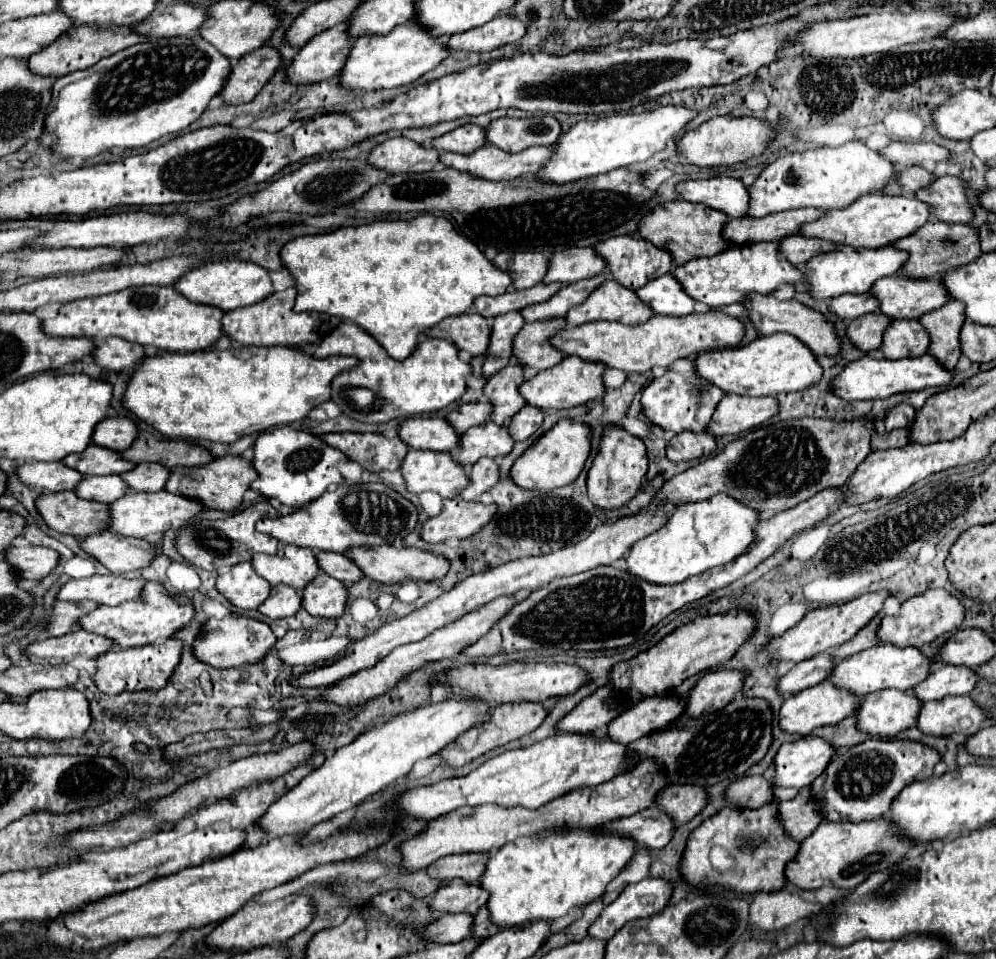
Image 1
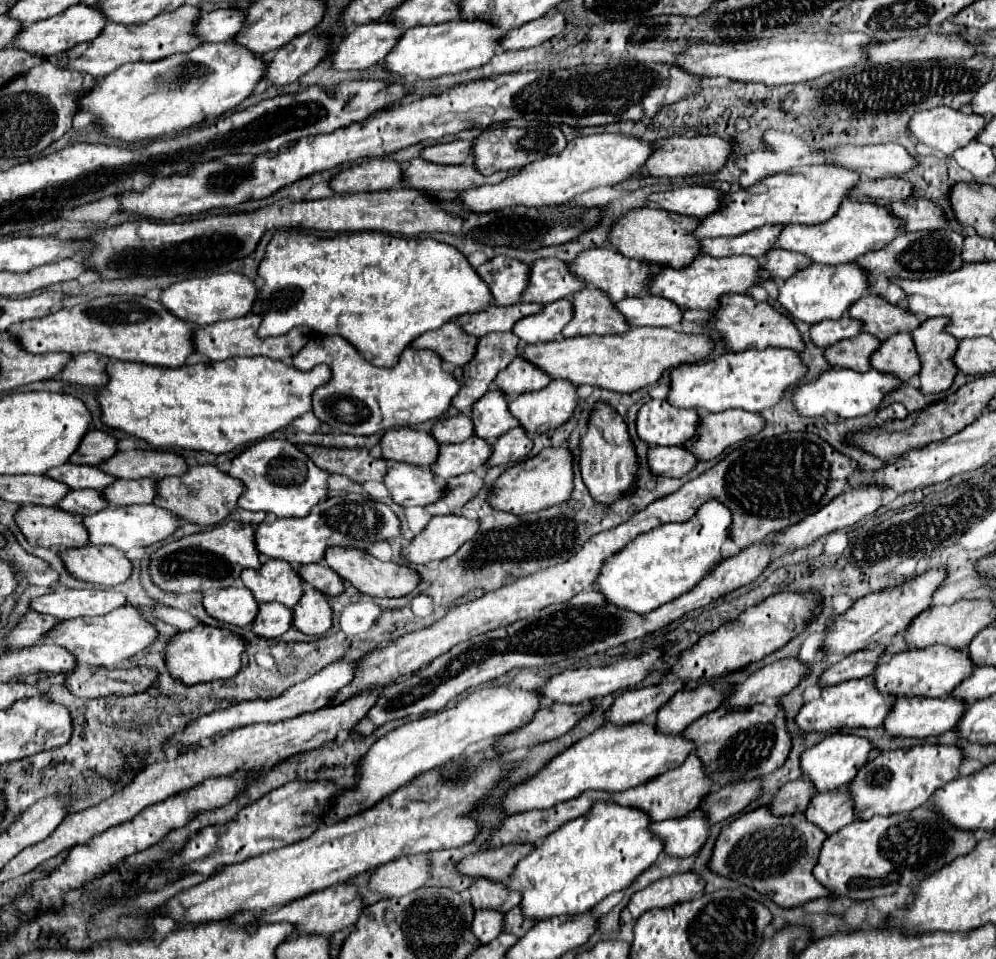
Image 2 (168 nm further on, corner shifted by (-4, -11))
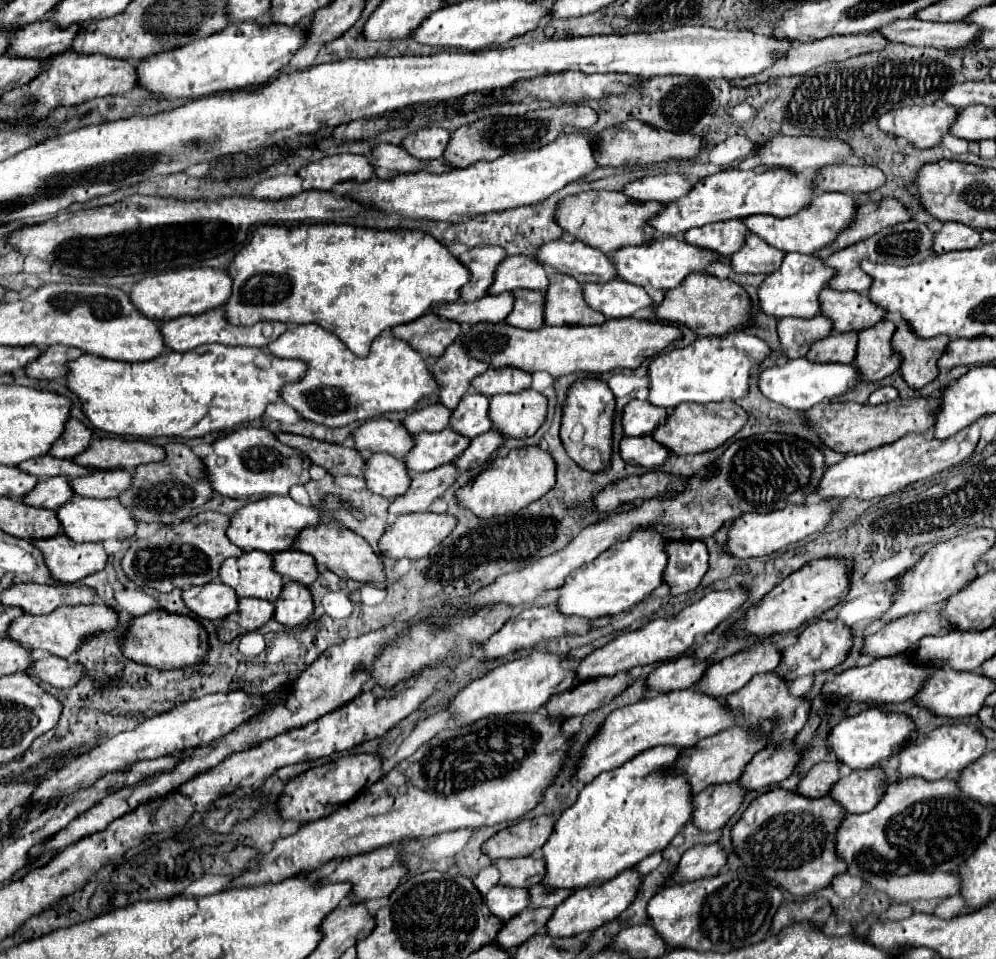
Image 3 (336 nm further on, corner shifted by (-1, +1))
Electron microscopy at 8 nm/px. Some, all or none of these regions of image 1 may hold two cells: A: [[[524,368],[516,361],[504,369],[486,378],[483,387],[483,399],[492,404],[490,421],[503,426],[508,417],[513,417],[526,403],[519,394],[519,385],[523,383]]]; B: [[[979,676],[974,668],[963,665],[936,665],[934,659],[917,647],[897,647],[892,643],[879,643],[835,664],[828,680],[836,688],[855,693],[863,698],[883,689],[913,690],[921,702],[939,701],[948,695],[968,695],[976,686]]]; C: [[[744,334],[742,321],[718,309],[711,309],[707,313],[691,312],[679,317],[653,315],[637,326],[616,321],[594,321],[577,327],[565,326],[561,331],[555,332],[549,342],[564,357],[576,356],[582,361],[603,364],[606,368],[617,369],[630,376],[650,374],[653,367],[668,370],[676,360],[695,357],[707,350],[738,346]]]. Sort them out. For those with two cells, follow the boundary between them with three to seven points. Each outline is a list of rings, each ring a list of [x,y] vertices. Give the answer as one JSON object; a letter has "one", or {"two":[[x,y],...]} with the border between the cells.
{"A":"one","B":{"two":[[935,664],[929,670],[929,673],[911,689]]},"C":"one"}

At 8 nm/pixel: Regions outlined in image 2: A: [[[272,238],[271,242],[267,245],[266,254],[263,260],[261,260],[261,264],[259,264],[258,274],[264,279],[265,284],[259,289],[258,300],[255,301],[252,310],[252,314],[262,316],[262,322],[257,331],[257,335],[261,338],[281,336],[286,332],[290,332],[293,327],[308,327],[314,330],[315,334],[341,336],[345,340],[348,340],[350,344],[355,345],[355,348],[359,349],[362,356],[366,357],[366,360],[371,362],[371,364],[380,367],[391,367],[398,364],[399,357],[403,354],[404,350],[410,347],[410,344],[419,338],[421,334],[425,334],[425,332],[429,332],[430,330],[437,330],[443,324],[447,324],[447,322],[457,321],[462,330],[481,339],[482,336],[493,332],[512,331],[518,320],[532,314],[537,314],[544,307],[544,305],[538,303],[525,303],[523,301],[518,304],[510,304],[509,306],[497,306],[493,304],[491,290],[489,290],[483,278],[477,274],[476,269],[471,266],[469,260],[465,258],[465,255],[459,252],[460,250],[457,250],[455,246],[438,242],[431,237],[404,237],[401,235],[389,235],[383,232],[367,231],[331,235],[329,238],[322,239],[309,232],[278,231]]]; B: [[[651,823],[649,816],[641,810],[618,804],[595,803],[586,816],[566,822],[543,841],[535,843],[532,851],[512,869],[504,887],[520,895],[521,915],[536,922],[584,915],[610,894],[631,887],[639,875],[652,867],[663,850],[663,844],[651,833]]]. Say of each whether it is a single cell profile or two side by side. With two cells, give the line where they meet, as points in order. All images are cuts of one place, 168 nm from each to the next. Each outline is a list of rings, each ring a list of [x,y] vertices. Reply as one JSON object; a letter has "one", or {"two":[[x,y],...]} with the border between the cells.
{"A":{"two":[[492,304],[485,309],[460,315],[456,320]]},"B":"one"}

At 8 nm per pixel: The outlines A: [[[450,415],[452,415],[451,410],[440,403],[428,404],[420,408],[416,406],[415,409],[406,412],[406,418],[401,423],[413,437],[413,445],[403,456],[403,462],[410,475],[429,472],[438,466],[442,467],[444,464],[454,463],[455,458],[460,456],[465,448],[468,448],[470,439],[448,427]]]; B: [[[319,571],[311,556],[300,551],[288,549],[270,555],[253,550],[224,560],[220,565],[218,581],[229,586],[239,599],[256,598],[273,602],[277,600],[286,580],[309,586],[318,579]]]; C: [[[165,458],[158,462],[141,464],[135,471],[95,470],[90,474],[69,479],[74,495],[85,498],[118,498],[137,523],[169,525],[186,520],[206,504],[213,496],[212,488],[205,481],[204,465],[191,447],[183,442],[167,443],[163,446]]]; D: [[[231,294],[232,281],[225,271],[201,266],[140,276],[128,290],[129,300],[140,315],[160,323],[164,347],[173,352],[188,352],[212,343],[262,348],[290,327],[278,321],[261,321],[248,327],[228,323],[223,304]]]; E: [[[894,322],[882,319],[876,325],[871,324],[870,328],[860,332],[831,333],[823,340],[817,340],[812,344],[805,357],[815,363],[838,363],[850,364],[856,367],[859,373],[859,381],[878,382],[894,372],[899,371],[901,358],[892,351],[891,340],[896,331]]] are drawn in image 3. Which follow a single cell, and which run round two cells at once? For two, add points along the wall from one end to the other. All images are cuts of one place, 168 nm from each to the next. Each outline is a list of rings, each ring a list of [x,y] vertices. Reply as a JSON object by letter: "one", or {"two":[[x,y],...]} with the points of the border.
{"A":{"two":[[447,427],[439,431],[420,431],[413,437]]},"B":{"two":[[271,555],[271,566],[285,580]]},"C":{"two":[[132,472],[128,487],[116,497]]},"D":{"two":[[222,307],[213,307],[196,314],[178,315],[171,319],[163,320],[160,323]]},"E":{"two":[[857,333],[855,355],[851,362],[852,364]]}}

